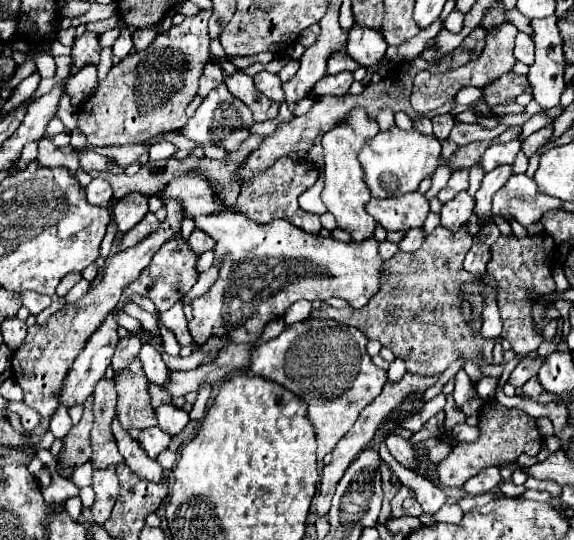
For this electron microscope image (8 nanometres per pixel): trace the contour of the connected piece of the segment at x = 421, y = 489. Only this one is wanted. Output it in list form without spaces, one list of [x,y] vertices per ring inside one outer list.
[[[383,441],[379,445],[379,453],[380,457],[394,469],[394,473],[396,473],[396,477],[402,481],[402,485],[410,487],[410,489],[416,493],[416,501],[422,505],[424,513],[436,515],[436,513],[440,511],[440,507],[446,503],[446,493],[444,493],[440,487],[436,487],[430,479],[420,477],[418,473],[414,473],[414,471],[410,473],[408,469],[404,469],[404,467],[388,453]]]

